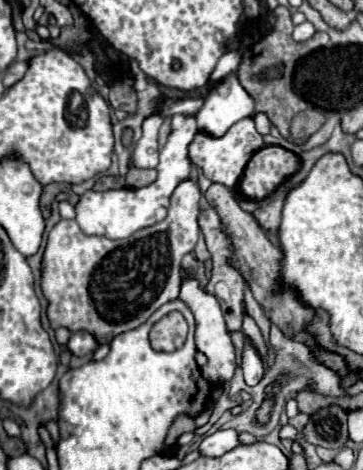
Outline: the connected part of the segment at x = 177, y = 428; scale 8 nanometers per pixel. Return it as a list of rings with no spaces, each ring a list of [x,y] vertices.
[[[187,415],[177,417],[175,423],[173,423],[171,429],[169,429],[169,435],[167,435],[167,439],[165,439],[165,445],[167,445],[167,447],[175,447],[175,445],[177,445],[177,439],[179,439],[183,433],[187,433],[187,431],[195,431],[195,419],[191,419],[191,417],[187,417]]]

